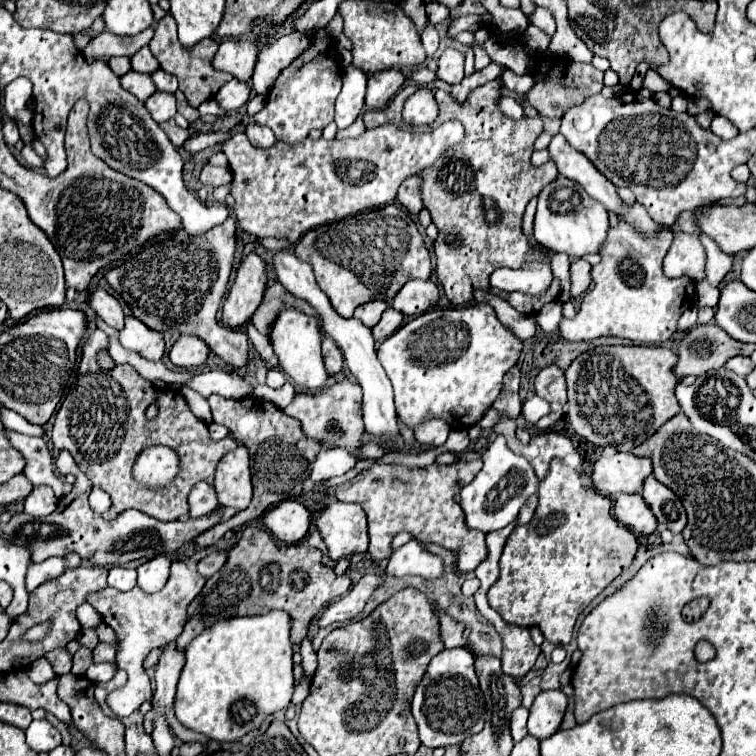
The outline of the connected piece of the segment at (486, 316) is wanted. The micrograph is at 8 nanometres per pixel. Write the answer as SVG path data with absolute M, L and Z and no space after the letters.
M473 304L467 308L433 308L413 318L389 336L379 346L377 354L393 384L397 414L409 428L415 428L431 416L449 422L453 428L469 428L479 422L483 412L499 396L503 386L501 380L505 372L517 364L521 348L523 342L497 320L497 314L489 304Z

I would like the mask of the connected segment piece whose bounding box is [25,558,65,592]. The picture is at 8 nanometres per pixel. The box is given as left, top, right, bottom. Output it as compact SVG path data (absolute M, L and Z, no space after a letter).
M47 558L41 564L31 564L29 570L27 570L27 576L25 576L27 592L33 592L43 582L57 578L59 574L63 574L63 570L65 570L63 558Z

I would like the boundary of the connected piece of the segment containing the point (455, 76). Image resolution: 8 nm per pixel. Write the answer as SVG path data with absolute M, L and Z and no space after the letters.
M447 48L441 58L439 58L439 68L437 68L437 78L447 82L447 84L459 84L463 80L463 54Z

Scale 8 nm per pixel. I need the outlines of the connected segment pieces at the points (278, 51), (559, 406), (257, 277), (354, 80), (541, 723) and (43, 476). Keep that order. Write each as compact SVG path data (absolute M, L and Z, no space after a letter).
M293 32L277 38L273 44L263 48L257 56L257 64L251 76L251 86L257 94L267 94L275 84L275 78L289 66L299 54L309 48L311 40L305 34Z
M555 364L543 368L535 378L535 394L551 404L551 414L537 422L539 430L547 430L563 416L563 406L567 402L567 386L563 370Z
M251 252L241 258L237 276L221 310L221 322L227 328L241 328L261 304L267 284L267 264L265 260Z
M347 66L343 70L343 90L335 102L335 124L337 128L347 128L355 122L365 106L365 86L367 76L355 68Z
M561 690L539 692L529 708L529 734L537 740L543 740L559 730L567 708L567 696Z
M7 430L7 436L11 444L25 456L27 466L23 474L33 482L33 486L39 486L39 484L53 486L58 499L72 490L71 484L67 484L61 476L57 476L55 466L53 466L53 456L49 454L49 448L43 438L31 438L31 436L13 432L13 430Z

